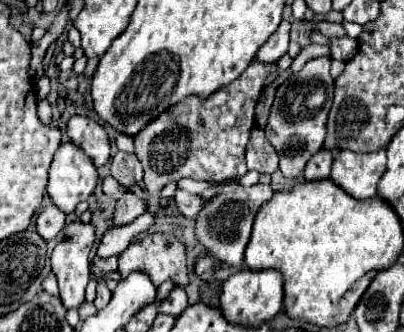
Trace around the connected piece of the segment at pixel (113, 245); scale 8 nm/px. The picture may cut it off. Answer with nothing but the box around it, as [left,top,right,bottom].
[96,213,154,257]

